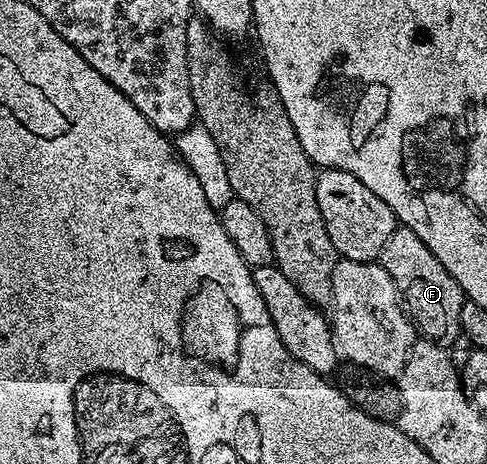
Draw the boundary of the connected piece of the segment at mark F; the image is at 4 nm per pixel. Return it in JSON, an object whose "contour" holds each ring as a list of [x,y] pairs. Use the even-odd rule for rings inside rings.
{"contour":[[[400,225],[386,241],[377,259],[393,276],[395,286],[399,289],[399,297],[413,323],[416,331],[430,342],[438,342],[440,346],[450,347],[450,342],[460,341],[461,308],[465,301],[463,290],[445,272],[441,260],[429,252],[429,248],[408,226]]]}

